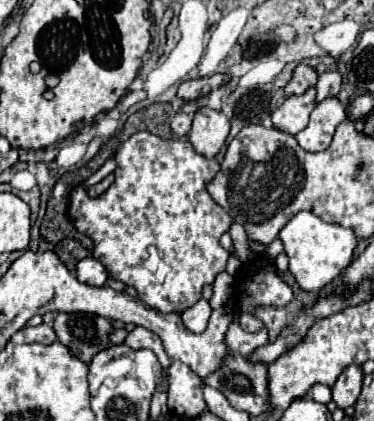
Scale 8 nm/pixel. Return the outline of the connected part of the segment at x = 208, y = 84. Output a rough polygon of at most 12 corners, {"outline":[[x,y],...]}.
{"outline":[[223,75],[183,81],[177,97],[197,101],[223,83]]}

